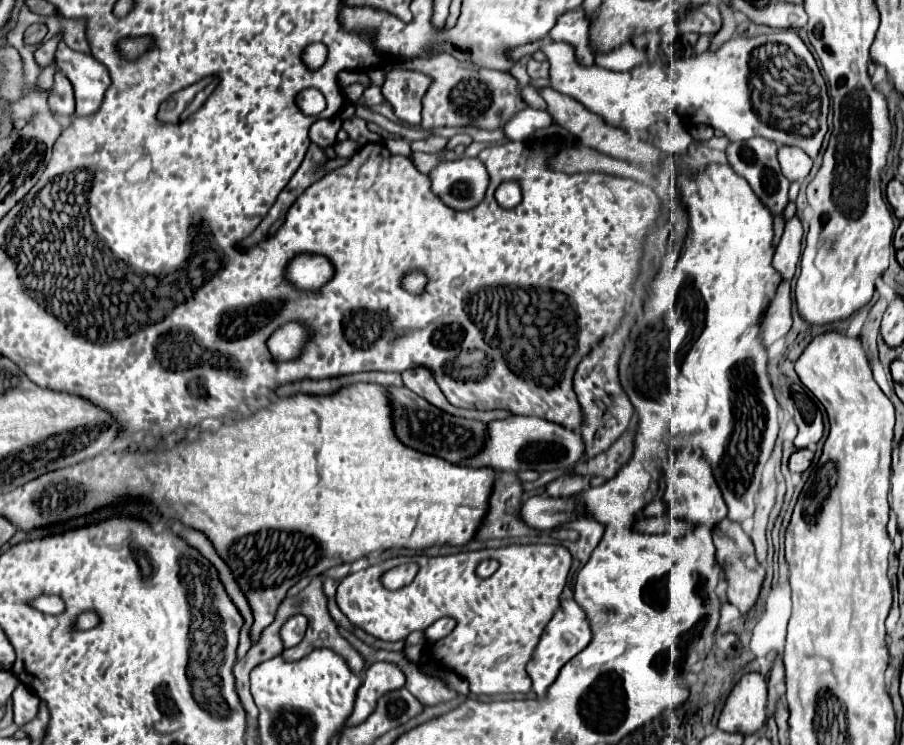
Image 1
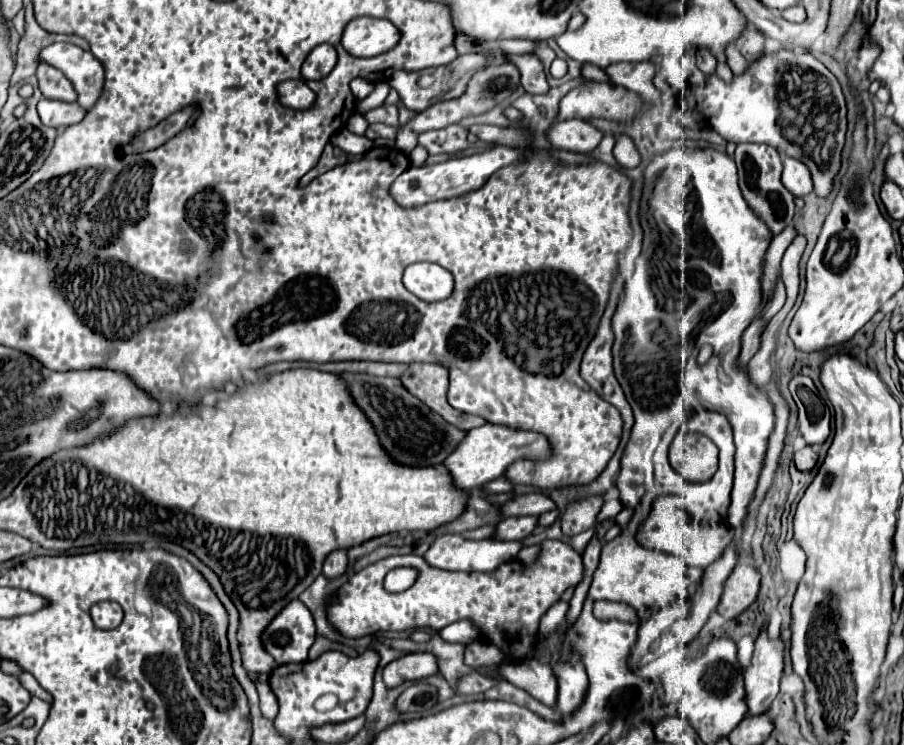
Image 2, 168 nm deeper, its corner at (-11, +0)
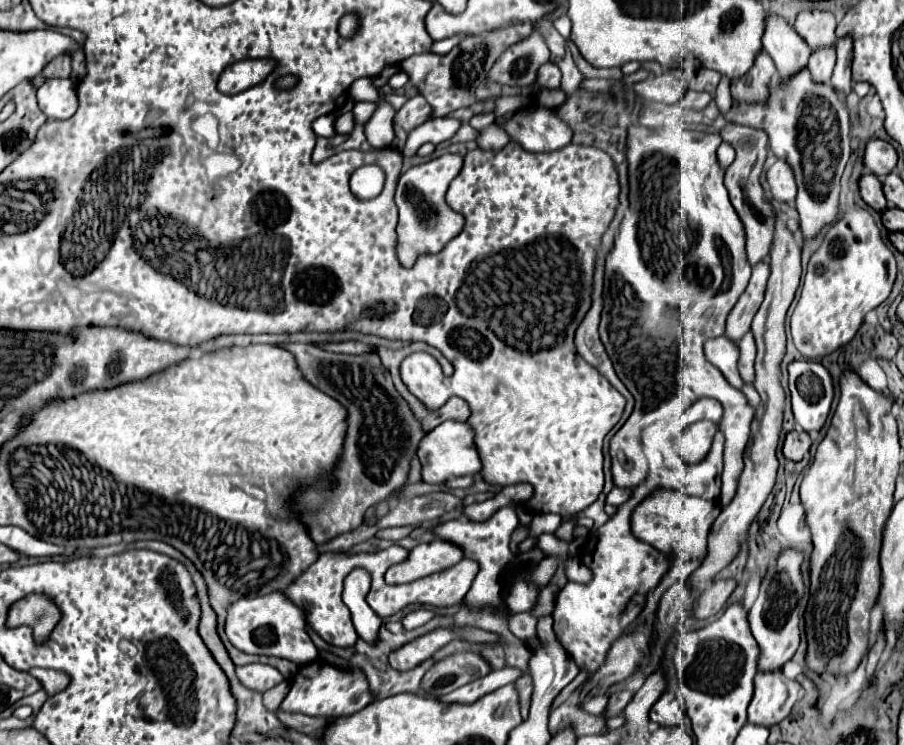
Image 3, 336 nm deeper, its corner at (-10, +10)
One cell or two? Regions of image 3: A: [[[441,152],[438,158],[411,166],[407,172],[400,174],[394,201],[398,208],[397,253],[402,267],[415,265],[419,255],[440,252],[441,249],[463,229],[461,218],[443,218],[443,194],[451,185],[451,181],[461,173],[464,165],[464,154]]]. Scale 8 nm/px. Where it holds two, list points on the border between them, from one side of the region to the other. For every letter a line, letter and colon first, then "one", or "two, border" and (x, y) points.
A: one

